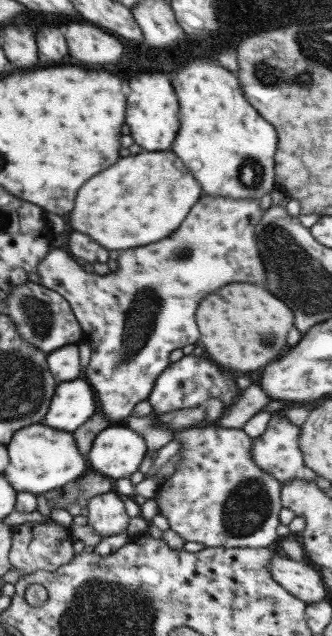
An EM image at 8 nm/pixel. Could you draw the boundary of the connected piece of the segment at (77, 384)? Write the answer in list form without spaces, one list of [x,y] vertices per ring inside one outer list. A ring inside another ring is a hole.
[[[83,376],[57,383],[48,413],[41,423],[60,431],[73,432],[98,409],[98,405]]]

